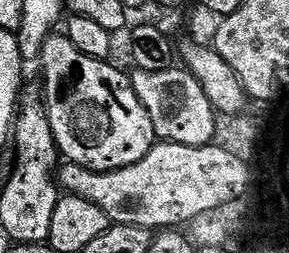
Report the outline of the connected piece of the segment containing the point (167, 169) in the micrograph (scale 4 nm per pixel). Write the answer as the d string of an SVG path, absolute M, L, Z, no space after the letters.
M157 143L138 163L121 169L89 169L80 163L68 163L58 173L61 186L73 198L89 201L109 217L112 223L120 227L147 229L149 231L164 231L169 227L180 227L180 224L191 222L191 213L198 207L208 205L208 169L202 167L202 157L194 151L194 147Z

